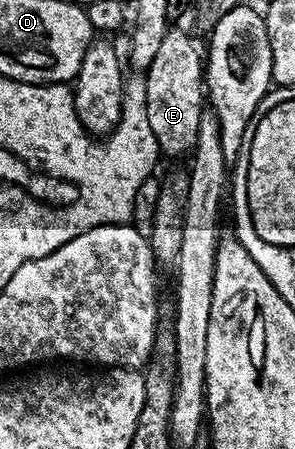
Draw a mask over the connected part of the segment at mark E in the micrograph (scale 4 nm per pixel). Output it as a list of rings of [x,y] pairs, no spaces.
[[[170,27],[163,35],[163,43],[159,47],[159,51],[155,54],[155,59],[151,59],[148,69],[144,70],[143,76],[145,78],[145,90],[147,91],[147,119],[151,123],[151,131],[155,131],[155,139],[159,143],[161,153],[169,157],[181,157],[192,154],[193,147],[196,143],[196,137],[199,135],[199,121],[200,116],[203,115],[207,109],[207,90],[205,87],[205,61],[203,60],[203,53],[197,50],[197,45],[184,33],[183,30],[177,29],[181,27]]]

